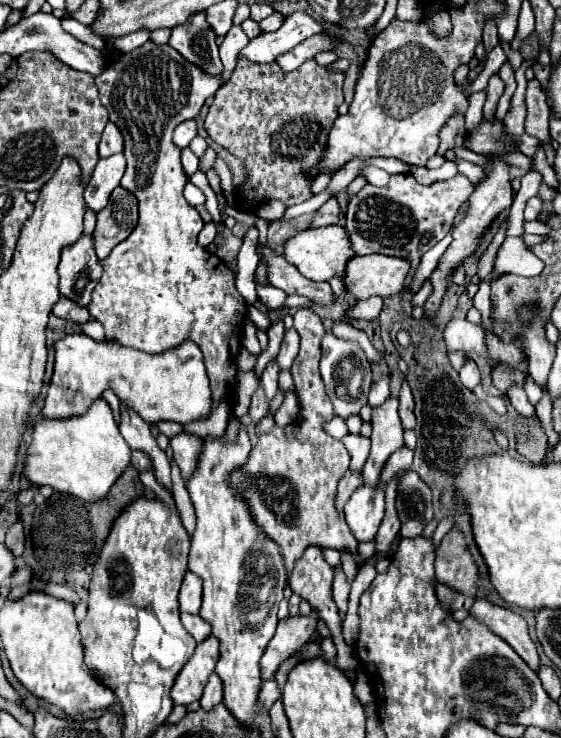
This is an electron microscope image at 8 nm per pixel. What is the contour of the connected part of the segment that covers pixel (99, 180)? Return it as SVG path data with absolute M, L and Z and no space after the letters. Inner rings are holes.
M122 153L110 155L96 163L92 177L88 181L88 187L84 191L84 201L86 201L88 209L98 213L100 209L106 207L112 189L120 185L124 169L126 169L126 159Z

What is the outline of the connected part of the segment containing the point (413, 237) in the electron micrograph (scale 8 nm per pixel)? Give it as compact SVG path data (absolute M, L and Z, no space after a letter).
M410 173L392 175L390 183L384 187L364 185L348 203L346 211L346 231L352 241L356 255L382 253L392 257L406 257L410 261L410 277L406 287L420 263L420 257L446 237L460 205L470 195L474 185L464 175L456 175L448 181L438 181L432 185L420 185Z

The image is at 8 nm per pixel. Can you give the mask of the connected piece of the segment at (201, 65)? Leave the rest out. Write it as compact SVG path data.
M196 13L194 17L190 17L190 21L186 21L186 25L172 29L168 45L208 75L218 75L222 71L216 35L210 25L206 25L204 13Z

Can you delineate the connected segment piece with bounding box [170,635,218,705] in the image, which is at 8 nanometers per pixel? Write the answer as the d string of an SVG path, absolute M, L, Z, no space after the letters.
M210 635L206 641L196 645L194 655L178 673L170 691L172 703L190 705L192 701L198 701L198 697L202 697L202 689L210 673L214 671L216 661L218 661L218 639Z

